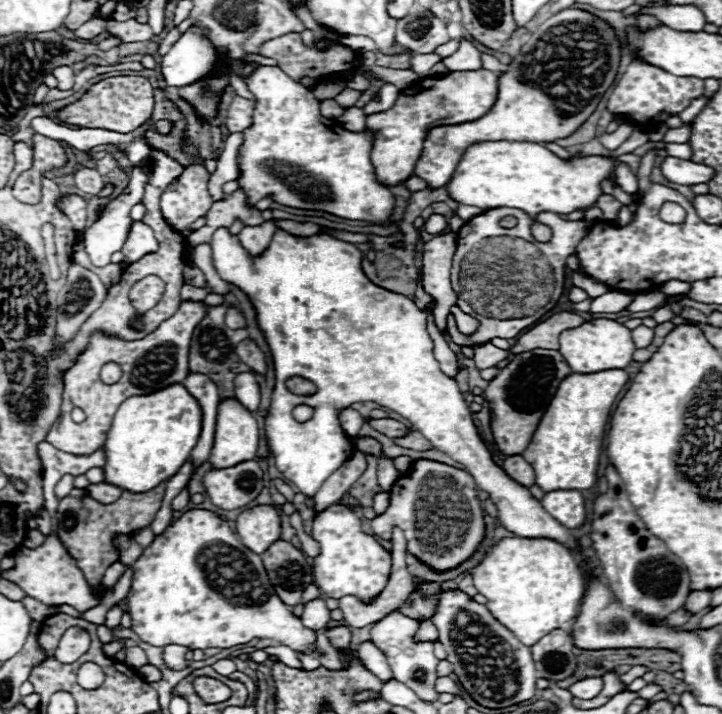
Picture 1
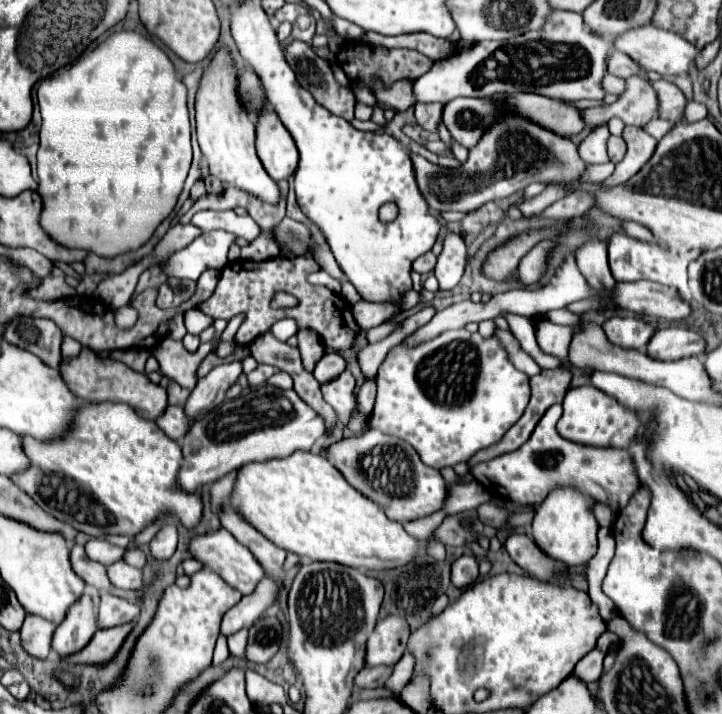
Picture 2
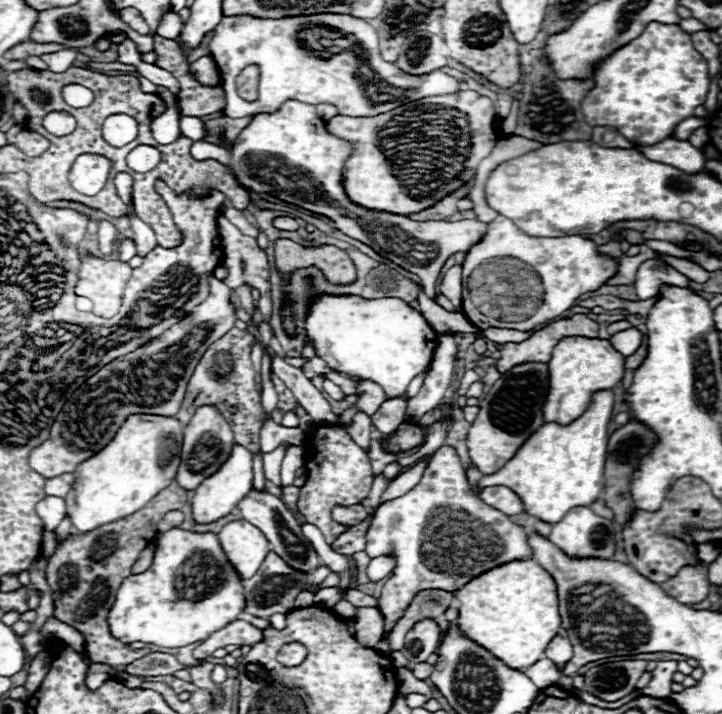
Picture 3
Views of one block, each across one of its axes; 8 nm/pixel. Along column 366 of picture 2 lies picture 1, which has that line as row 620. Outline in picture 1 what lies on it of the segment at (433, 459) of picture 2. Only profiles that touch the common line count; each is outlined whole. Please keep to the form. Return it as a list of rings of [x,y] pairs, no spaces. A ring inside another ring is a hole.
[[[422,620],[420,628],[418,628],[416,636],[414,636],[414,640],[418,640],[418,642],[436,642],[438,640],[436,626],[430,620]]]

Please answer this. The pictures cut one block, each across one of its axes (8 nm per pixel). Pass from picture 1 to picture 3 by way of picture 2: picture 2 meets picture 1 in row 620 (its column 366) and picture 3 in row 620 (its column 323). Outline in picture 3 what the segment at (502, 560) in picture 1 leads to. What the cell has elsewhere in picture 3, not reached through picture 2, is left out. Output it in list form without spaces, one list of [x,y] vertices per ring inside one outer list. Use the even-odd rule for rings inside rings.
[[[516,560],[514,564],[504,564],[502,568],[492,568],[490,572],[484,572],[482,576],[470,580],[470,584],[462,586],[456,592],[456,604],[458,604],[458,618],[456,618],[458,632],[464,638],[482,646],[484,650],[488,650],[508,668],[518,672],[524,672],[528,666],[544,658],[546,646],[560,628],[556,584],[552,576],[534,560]]]

